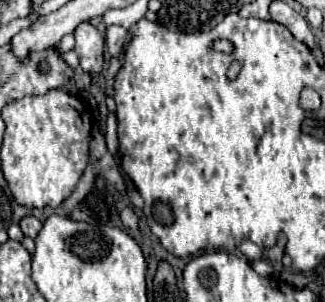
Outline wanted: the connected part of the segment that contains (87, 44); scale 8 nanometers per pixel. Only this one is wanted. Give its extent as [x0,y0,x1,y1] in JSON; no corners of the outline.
[75,20,105,74]

